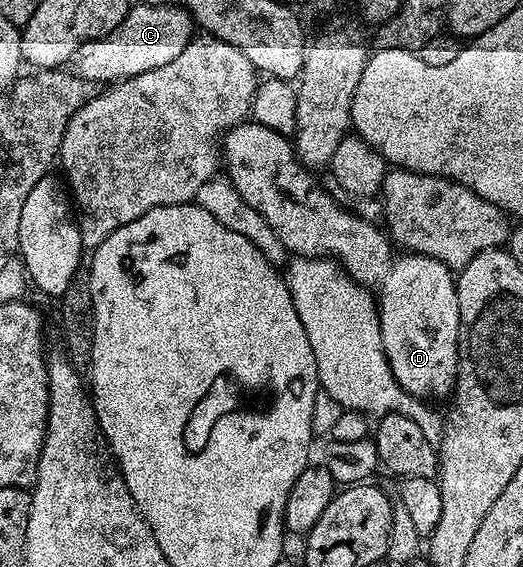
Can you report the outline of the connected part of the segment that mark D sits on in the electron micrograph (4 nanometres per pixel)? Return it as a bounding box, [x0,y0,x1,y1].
[220,119,460,399]

